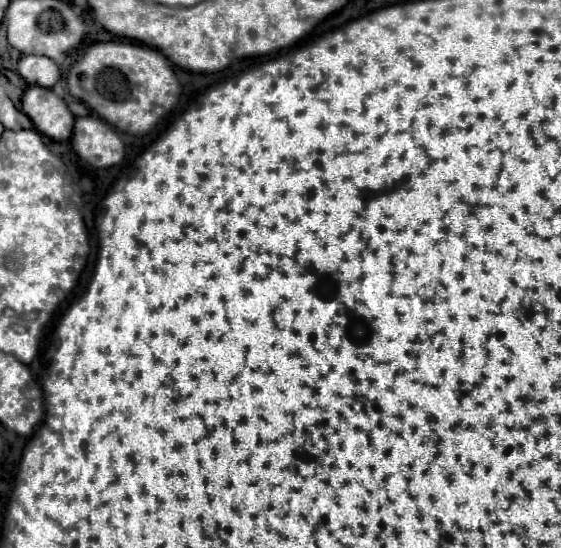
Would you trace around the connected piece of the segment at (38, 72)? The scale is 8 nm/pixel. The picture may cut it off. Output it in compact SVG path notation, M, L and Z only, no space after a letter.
M21 56L19 58L19 74L29 84L43 86L43 88L53 88L53 84L61 76L57 64L47 56Z

